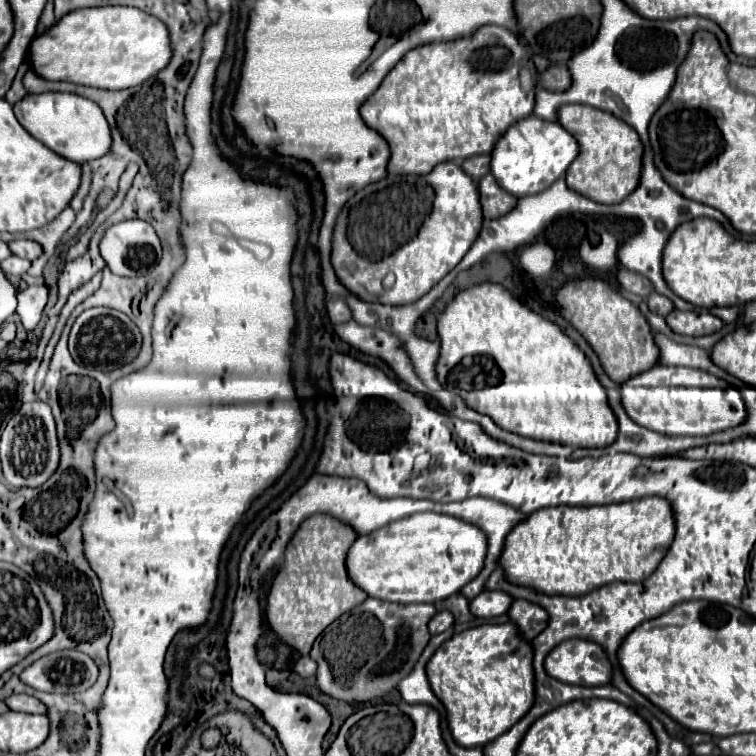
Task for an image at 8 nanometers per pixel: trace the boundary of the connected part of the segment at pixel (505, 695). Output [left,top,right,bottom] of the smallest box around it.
[428,622,536,746]

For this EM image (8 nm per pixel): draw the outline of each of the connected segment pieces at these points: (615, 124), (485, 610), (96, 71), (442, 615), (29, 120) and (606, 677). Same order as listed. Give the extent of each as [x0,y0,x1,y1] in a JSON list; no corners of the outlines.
[[558,104,644,204],[470,590,514,618],[28,6,172,90],[428,610,454,634],[14,92,112,162],[544,640,612,686]]

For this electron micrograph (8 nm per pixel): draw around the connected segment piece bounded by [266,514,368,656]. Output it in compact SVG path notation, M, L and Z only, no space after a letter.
M314 514L300 524L288 542L284 564L268 594L266 616L272 630L302 656L310 652L314 640L326 626L368 598L368 594L350 580L346 570L346 556L356 538L358 534L350 524L328 514Z

